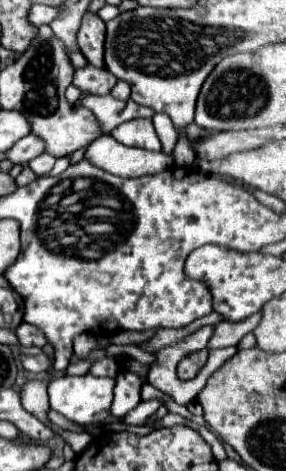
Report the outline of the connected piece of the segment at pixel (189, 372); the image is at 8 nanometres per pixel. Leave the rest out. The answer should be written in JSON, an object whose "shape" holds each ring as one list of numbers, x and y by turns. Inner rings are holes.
{"shape":[[203,348,199,352,193,352,189,356,185,356,179,364,177,364,177,376,179,380,191,380,197,376,197,372,203,368,203,364,207,362,207,354,209,350]]}

